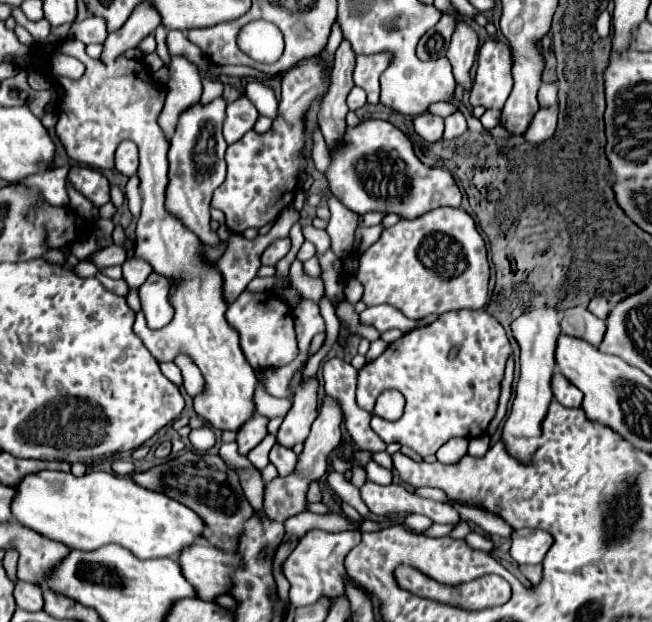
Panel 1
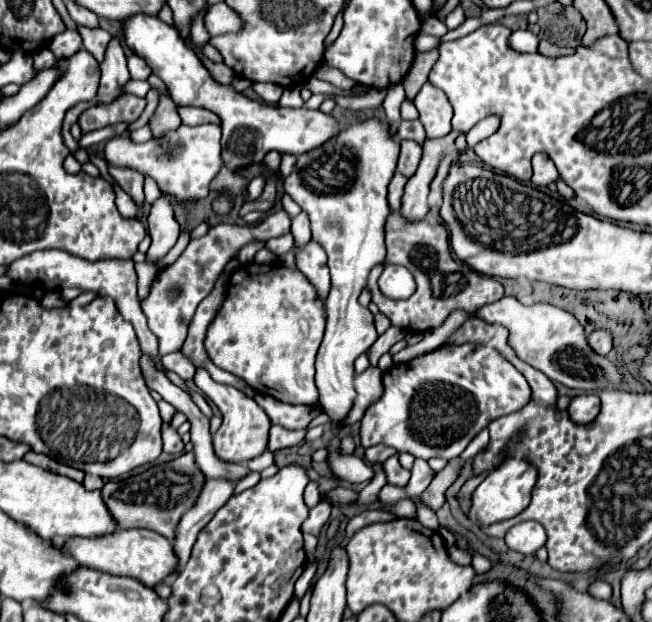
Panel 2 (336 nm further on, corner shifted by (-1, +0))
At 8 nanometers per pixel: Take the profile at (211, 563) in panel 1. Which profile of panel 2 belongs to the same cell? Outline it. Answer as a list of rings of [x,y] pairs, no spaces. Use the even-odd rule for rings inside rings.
[[[123,529],[115,531],[113,535],[99,535],[97,539],[89,537],[69,539],[69,543],[61,543],[61,551],[73,555],[73,559],[77,559],[77,563],[81,563],[83,567],[105,571],[111,575],[133,577],[145,583],[147,587],[165,581],[177,567],[177,557],[173,553],[171,541],[149,529]]]

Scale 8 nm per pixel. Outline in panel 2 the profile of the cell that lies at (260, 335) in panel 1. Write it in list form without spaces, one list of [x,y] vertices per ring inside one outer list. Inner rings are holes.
[[[249,263],[239,267],[229,281],[227,297],[209,323],[205,337],[205,351],[209,359],[249,383],[259,393],[271,395],[277,401],[289,405],[317,405],[317,387],[315,387],[315,355],[325,331],[325,301],[317,295],[317,289],[309,279],[291,267],[279,265],[259,265]]]

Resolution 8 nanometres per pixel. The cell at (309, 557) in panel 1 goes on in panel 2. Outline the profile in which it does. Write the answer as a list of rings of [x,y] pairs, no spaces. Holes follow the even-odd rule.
[[[317,503],[311,511],[309,511],[309,517],[307,521],[302,524],[301,530],[303,533],[311,533],[315,537],[319,537],[323,525],[329,521],[331,515],[331,505],[329,503]]]

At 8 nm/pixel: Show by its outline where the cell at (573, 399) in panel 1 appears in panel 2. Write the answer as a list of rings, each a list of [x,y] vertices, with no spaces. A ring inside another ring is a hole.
[[[589,393],[589,395],[577,395],[571,399],[569,403],[569,417],[579,423],[579,425],[587,425],[591,423],[597,415],[599,415],[599,409],[601,409],[601,401],[595,393]]]

